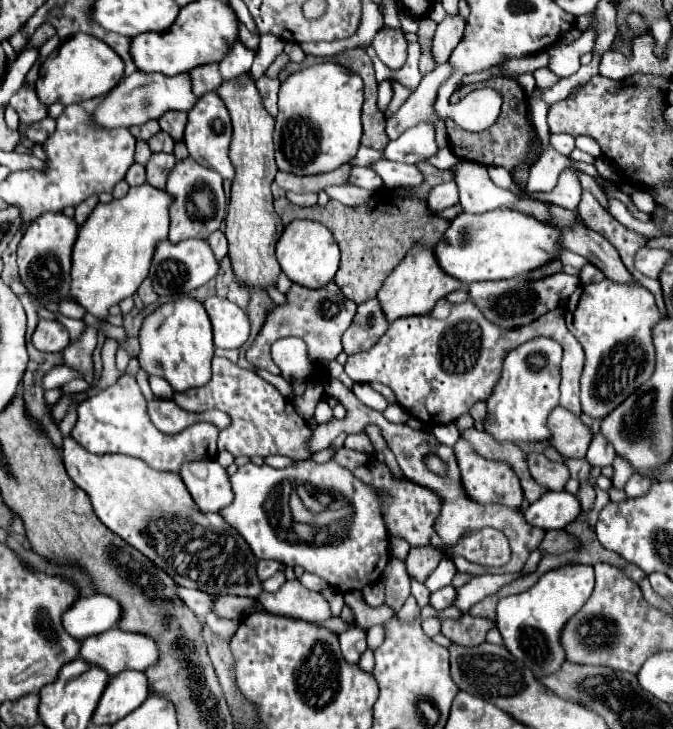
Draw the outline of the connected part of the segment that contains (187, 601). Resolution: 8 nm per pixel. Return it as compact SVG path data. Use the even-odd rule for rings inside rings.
M177 586L177 592L179 592L179 598L183 600L183 604L187 608L191 608L201 621L212 611L214 598L212 594L205 594L195 588L183 588L183 586Z

